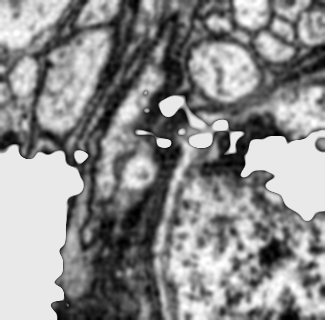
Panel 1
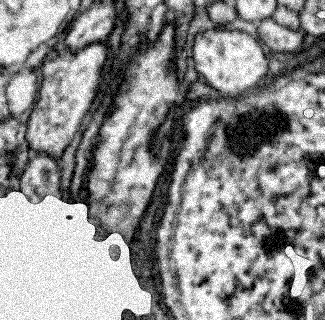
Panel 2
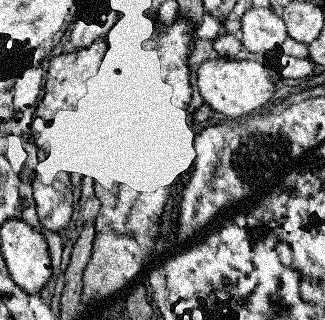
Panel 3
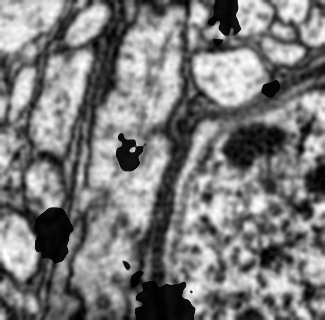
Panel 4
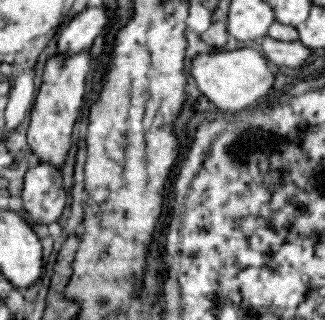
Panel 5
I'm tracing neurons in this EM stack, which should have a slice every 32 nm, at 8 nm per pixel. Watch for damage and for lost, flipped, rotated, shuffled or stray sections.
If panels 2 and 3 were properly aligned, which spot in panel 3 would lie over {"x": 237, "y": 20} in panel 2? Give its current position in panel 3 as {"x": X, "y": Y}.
{"x": 244, "y": 49}

